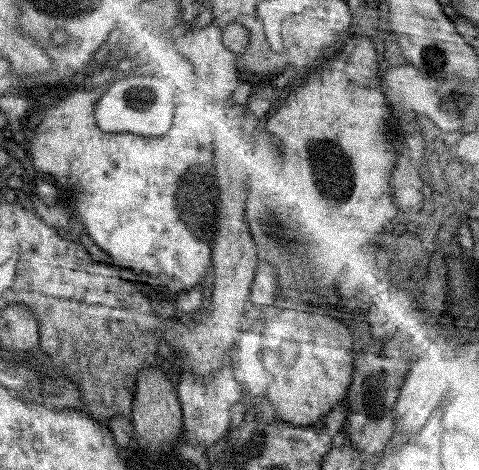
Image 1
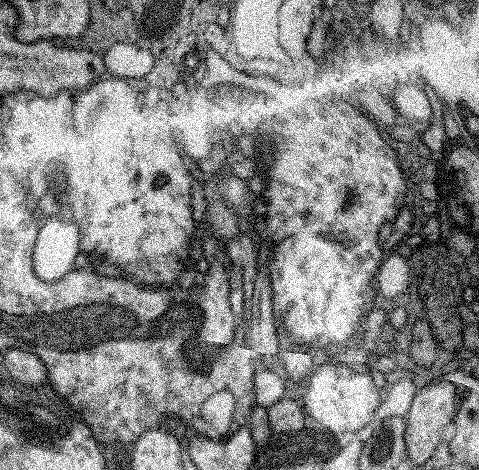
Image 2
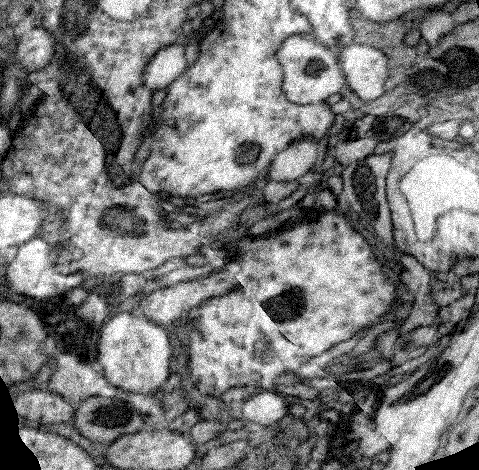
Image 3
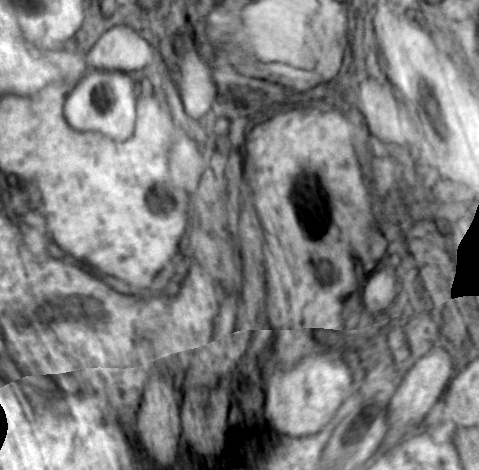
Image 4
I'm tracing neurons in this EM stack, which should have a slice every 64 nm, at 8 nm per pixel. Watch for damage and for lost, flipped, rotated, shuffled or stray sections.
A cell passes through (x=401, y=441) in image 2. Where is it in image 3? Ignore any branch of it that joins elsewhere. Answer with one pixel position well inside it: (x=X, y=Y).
(x=102, y=422)

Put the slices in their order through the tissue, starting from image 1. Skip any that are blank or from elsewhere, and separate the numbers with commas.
1, 4, 3, 2

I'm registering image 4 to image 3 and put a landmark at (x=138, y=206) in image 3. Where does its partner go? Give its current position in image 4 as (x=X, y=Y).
(x=139, y=311)

